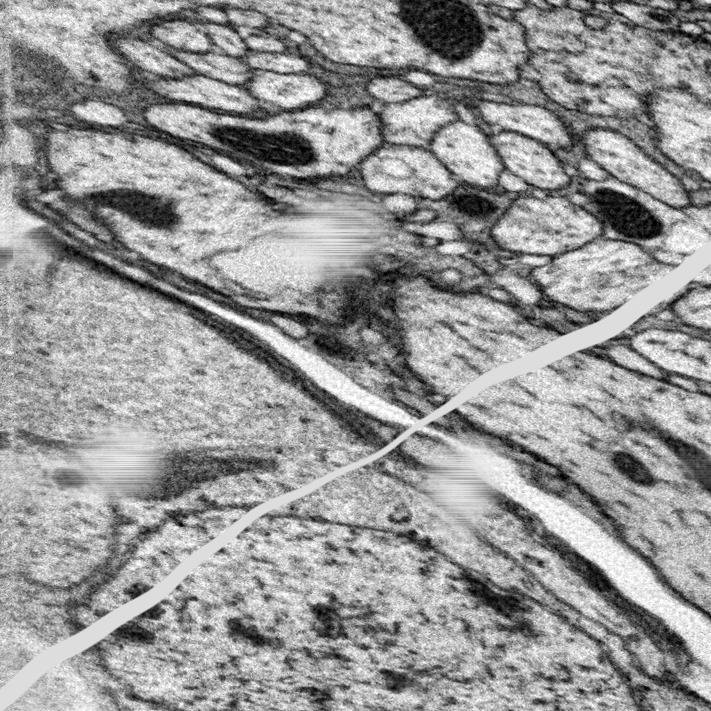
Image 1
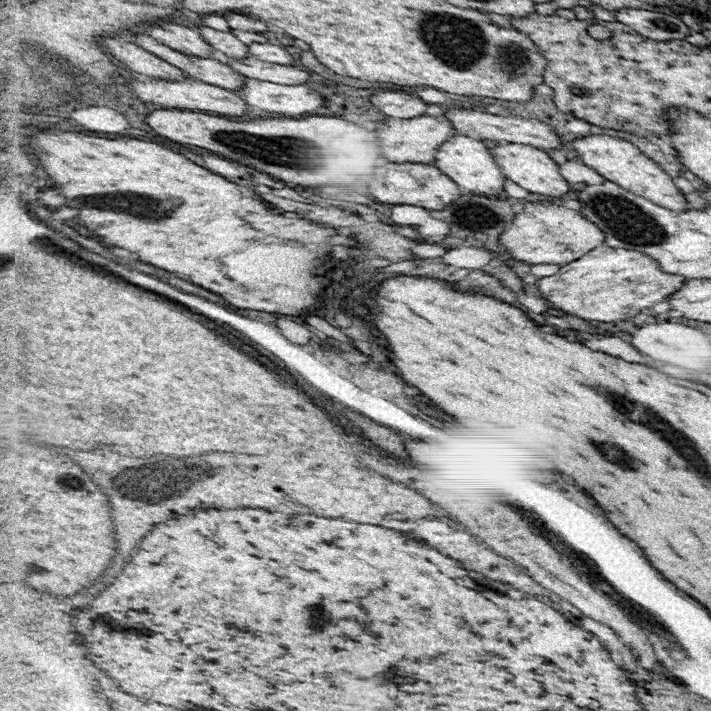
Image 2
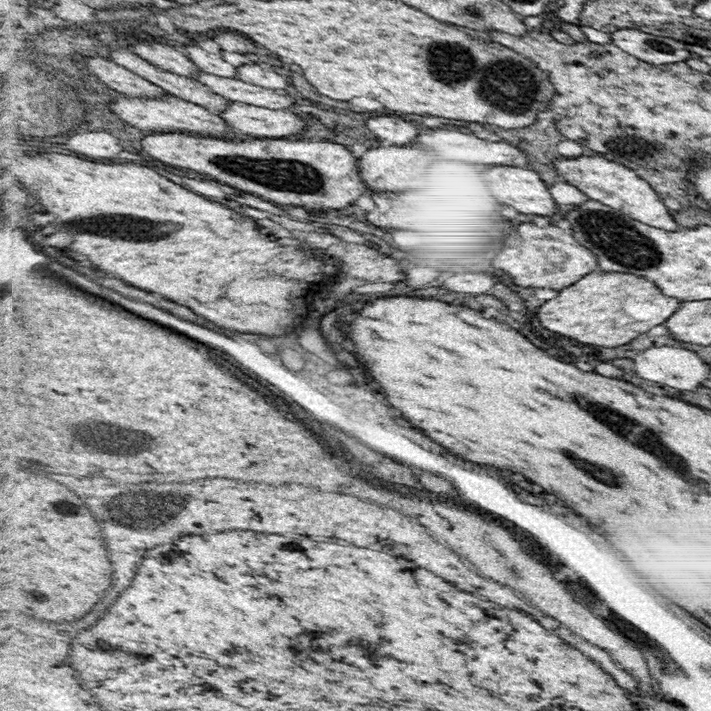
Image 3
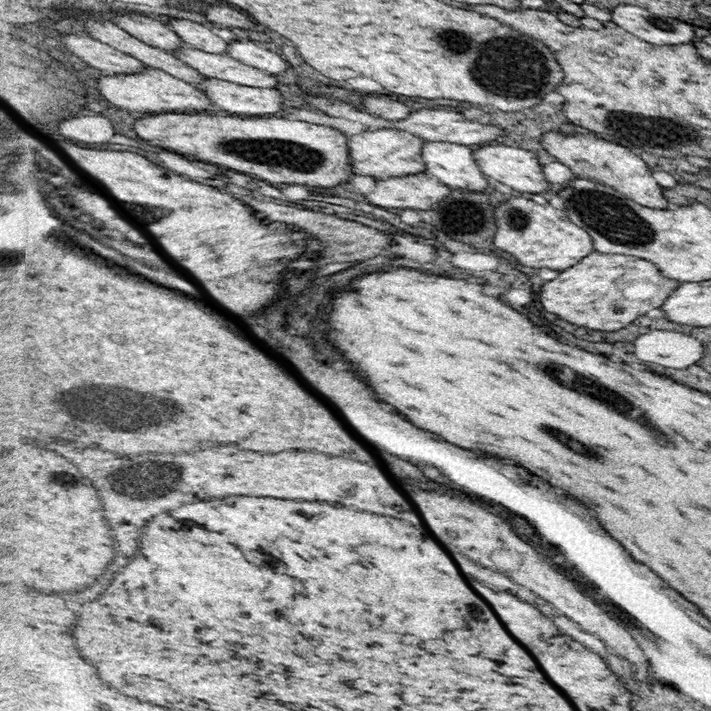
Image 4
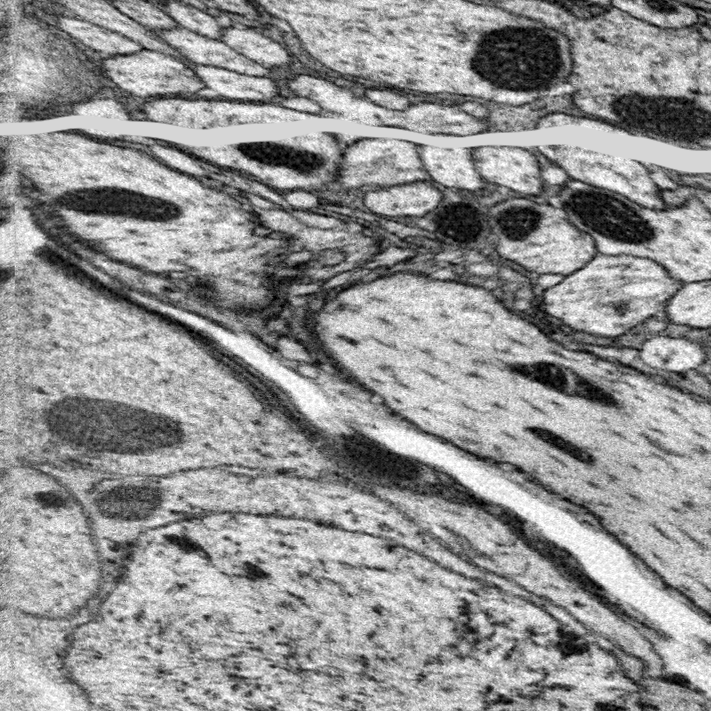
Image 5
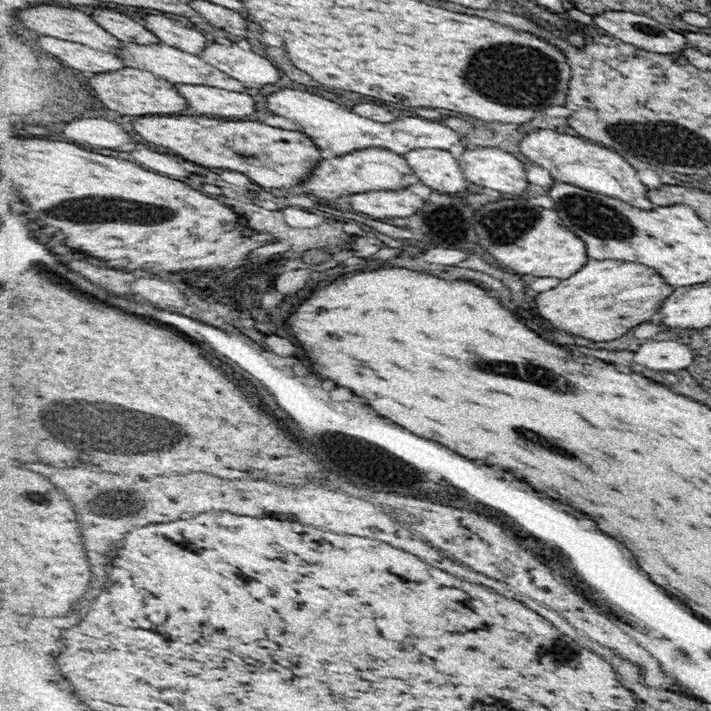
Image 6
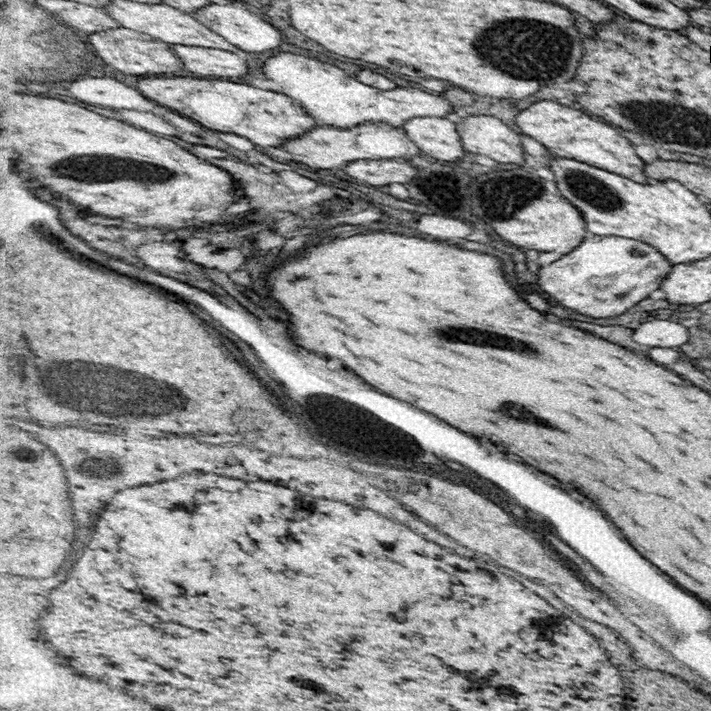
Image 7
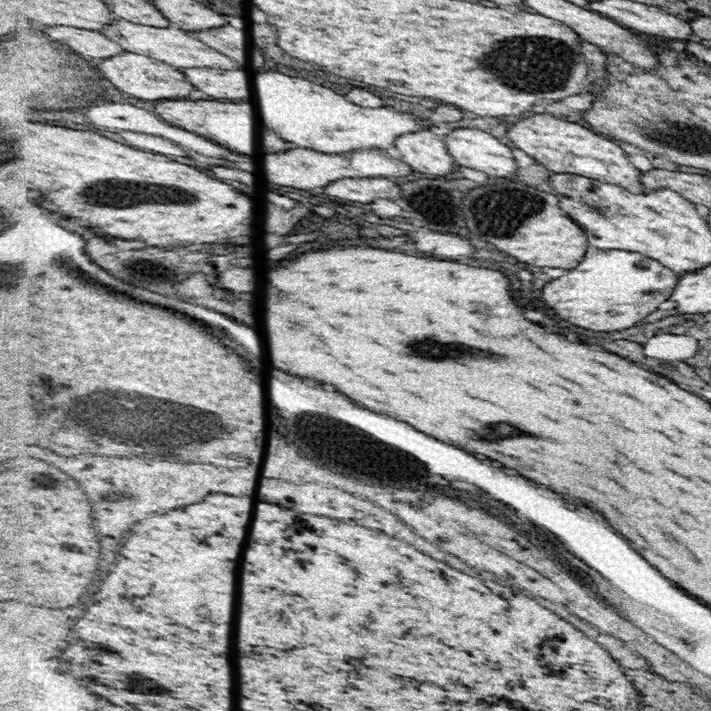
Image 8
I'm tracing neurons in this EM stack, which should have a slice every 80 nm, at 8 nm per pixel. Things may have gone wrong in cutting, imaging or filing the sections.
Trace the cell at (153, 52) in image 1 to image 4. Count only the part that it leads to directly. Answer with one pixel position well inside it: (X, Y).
(105, 57)

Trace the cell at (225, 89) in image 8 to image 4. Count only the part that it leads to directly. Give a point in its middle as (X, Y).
(248, 100)

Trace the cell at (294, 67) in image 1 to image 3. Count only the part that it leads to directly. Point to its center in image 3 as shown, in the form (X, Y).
(240, 91)

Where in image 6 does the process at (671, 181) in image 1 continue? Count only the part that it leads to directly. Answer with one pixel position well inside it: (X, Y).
(571, 161)

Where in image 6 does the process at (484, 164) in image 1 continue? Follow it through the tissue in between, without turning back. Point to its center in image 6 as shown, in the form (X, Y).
(439, 170)

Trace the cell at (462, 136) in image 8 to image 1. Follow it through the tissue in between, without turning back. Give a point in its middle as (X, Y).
(527, 158)

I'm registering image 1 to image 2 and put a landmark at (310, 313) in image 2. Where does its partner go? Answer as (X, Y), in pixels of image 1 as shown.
(309, 311)

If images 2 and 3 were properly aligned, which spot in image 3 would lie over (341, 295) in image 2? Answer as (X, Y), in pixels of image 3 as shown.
(338, 319)

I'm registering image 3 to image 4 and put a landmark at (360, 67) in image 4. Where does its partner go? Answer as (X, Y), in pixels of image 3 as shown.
(361, 86)

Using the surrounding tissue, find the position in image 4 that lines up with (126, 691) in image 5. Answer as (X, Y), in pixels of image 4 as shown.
(131, 672)

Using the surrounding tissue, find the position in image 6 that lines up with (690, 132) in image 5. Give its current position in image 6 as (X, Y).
(680, 154)

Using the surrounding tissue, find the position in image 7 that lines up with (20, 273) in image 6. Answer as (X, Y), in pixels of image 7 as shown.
(19, 230)

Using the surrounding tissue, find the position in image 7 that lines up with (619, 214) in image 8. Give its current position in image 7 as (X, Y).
(616, 201)

